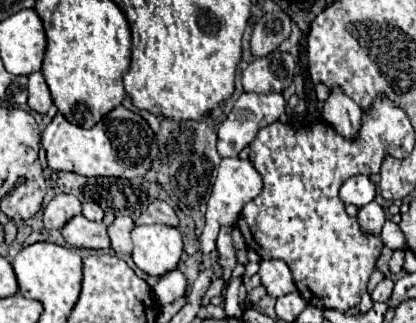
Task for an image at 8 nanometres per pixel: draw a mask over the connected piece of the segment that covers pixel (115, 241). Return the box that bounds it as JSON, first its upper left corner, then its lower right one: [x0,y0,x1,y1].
[109,216,133,256]

